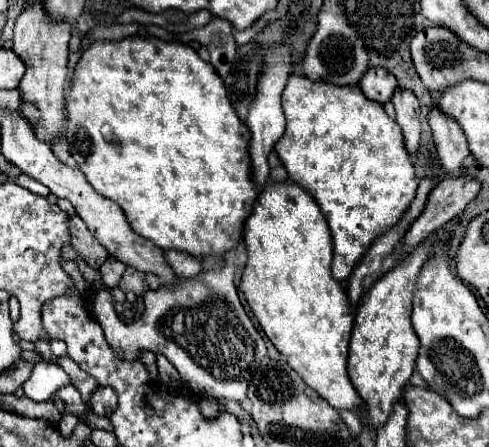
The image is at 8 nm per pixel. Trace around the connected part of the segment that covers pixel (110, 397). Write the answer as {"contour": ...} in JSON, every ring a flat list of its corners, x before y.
{"contour":[[99,387,93,395,91,395,91,407,97,415,101,417,111,417,111,413,117,407,117,395,113,389,109,387]]}

